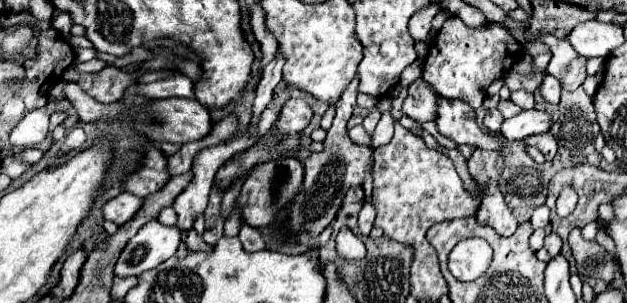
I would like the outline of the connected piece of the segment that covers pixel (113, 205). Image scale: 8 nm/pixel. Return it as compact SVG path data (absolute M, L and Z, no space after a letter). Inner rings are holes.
M120 193L118 197L110 199L104 205L104 217L106 217L106 221L112 221L116 225L124 225L138 213L138 209L142 209L142 205L144 205L142 197L134 197L130 193Z

